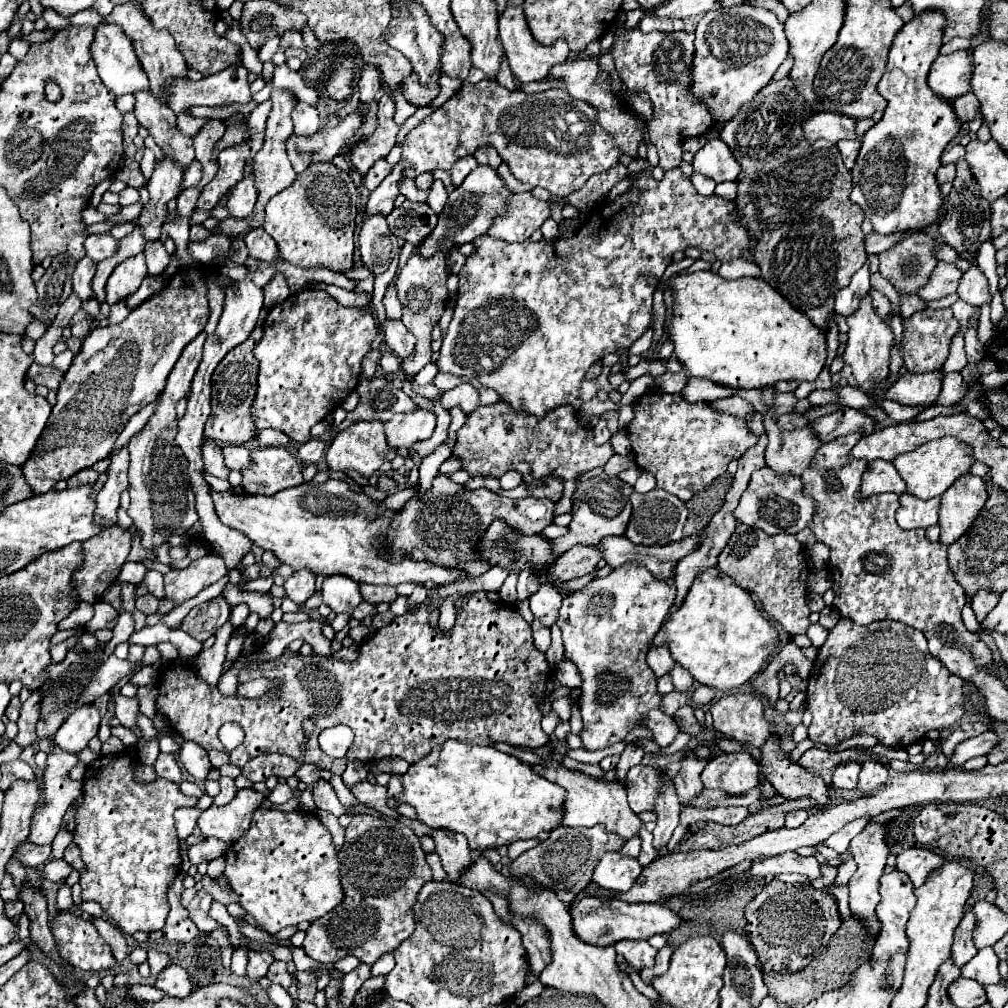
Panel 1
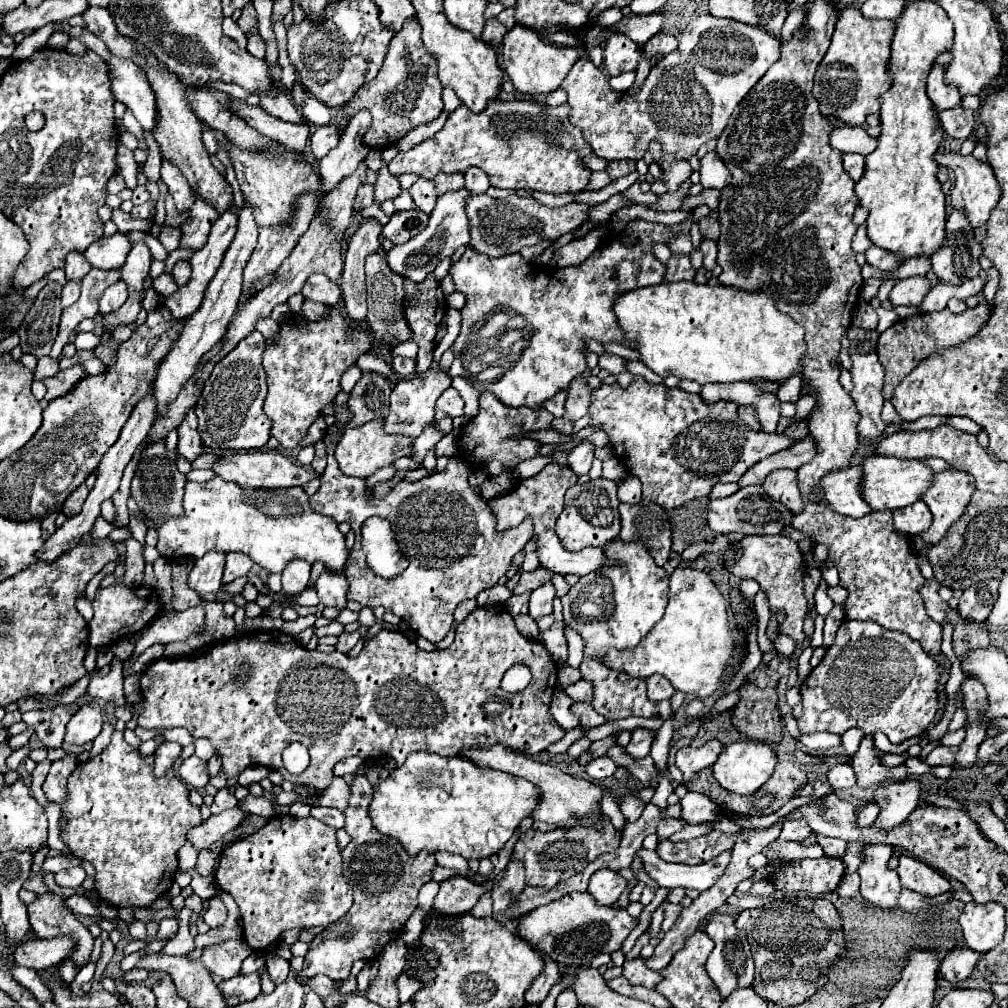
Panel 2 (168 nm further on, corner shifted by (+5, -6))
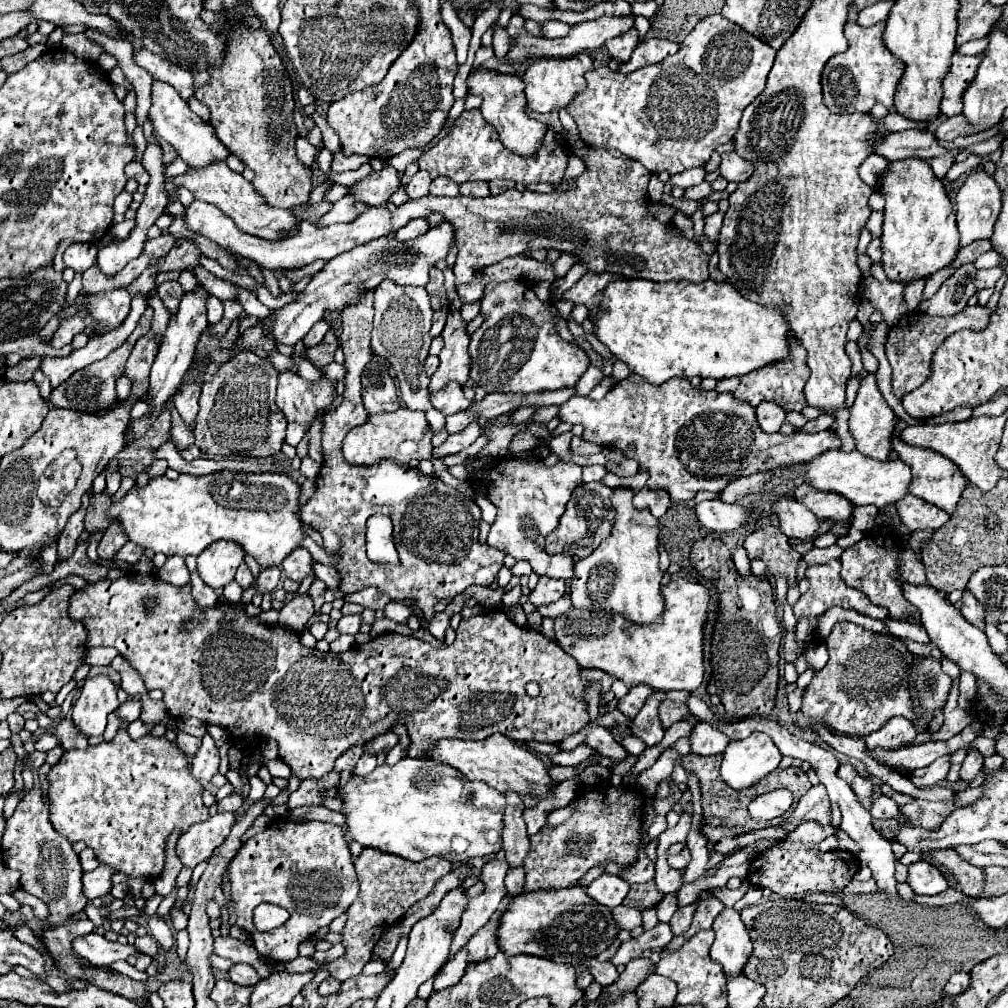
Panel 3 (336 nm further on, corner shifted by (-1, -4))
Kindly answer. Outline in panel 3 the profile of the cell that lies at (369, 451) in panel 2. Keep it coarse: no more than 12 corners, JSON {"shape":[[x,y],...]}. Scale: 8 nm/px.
{"shape":[[424,411],[370,415],[344,439],[352,465],[432,459]]}

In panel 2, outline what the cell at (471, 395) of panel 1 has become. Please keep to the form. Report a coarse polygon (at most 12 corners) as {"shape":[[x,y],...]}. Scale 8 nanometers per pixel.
{"shape":[[450,387],[436,401],[436,421],[462,417],[464,401]]}

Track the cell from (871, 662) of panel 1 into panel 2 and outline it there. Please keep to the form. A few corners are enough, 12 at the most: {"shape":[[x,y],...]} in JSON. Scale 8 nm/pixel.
{"shape":[[844,619],[800,687],[804,735],[898,745],[938,715],[940,665]]}

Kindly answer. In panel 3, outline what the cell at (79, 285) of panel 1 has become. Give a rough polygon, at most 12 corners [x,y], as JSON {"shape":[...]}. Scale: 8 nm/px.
{"shape":[[74,243],[64,251],[64,265],[86,271],[96,263],[96,245]]}

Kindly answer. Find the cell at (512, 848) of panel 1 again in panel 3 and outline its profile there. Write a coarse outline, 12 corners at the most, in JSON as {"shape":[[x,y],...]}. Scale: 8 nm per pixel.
{"shape":[[466,947],[434,977],[434,989],[458,985]]}

